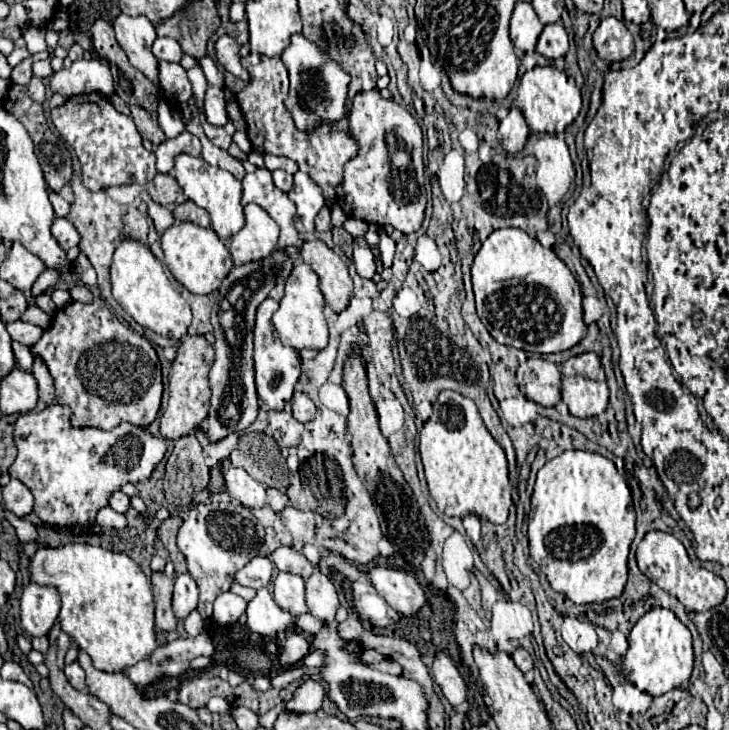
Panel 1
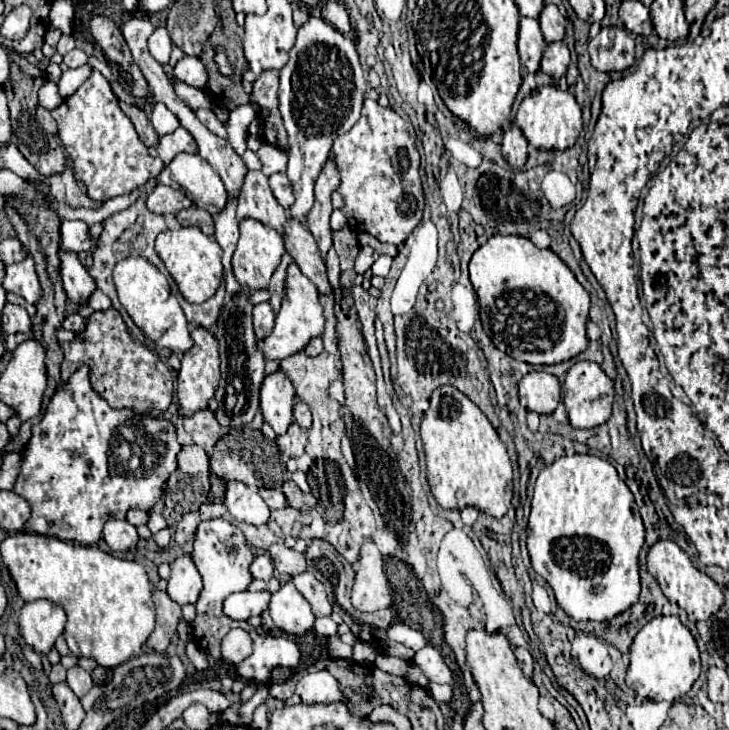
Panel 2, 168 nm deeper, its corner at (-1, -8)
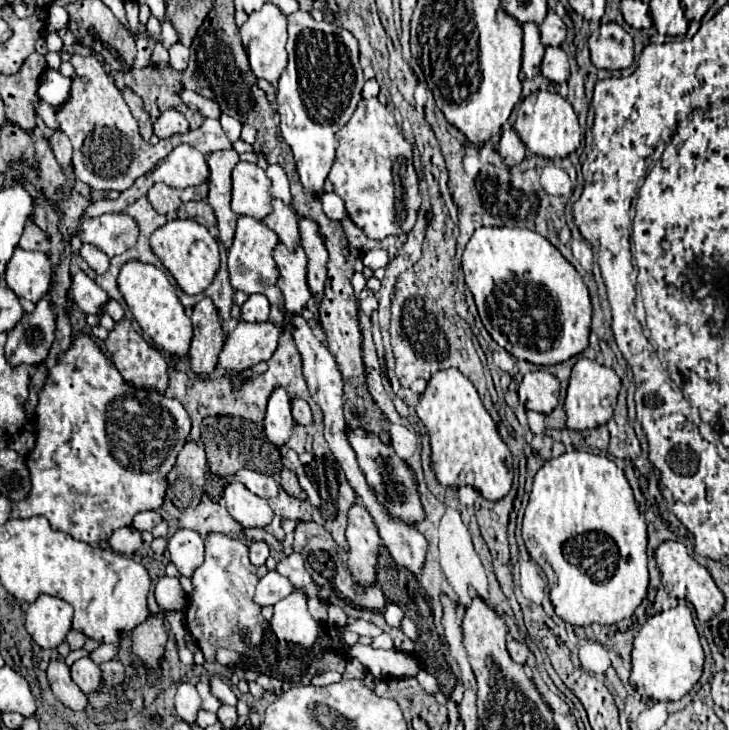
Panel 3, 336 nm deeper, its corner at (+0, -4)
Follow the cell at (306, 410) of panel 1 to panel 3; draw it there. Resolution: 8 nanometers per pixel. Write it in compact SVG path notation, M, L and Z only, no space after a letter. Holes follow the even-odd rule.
M294 398L294 400L292 400L292 416L294 416L296 424L302 424L302 426L312 424L310 406L308 406L308 402L302 400L302 398Z

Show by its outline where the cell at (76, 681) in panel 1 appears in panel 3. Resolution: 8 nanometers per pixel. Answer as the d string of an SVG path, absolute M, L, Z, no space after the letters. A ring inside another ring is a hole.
M80 658L72 664L72 680L76 682L76 686L88 694L92 690L96 690L102 684L100 678L100 668L90 660L90 658Z

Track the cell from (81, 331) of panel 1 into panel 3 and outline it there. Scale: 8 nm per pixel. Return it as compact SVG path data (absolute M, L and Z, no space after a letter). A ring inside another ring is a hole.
M120 320L116 322L116 326L110 330L108 338L104 340L104 348L106 354L110 356L110 362L118 368L118 372L124 376L124 380L136 388L144 388L144 390L154 390L164 394L168 388L168 364L164 360L164 356L152 348L134 328L130 320Z

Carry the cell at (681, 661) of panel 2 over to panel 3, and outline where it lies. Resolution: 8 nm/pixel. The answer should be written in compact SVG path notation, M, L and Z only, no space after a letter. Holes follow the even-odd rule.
M688 606L664 610L652 616L636 634L632 648L632 674L630 684L652 700L680 700L698 682L704 666L704 652L698 640L696 626Z

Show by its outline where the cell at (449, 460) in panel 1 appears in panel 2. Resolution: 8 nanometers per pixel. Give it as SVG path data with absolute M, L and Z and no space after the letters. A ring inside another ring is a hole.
M445 384L433 390L431 406L421 420L421 438L427 458L427 480L441 508L475 506L501 518L513 496L513 470L505 444L487 416L463 392Z

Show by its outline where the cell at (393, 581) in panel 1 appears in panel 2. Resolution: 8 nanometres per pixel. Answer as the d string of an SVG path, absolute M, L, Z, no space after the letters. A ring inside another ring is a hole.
M365 538L361 544L359 568L355 572L355 582L351 590L351 604L359 612L375 612L389 608L393 596L389 592L387 576L383 574L383 554L371 538Z

